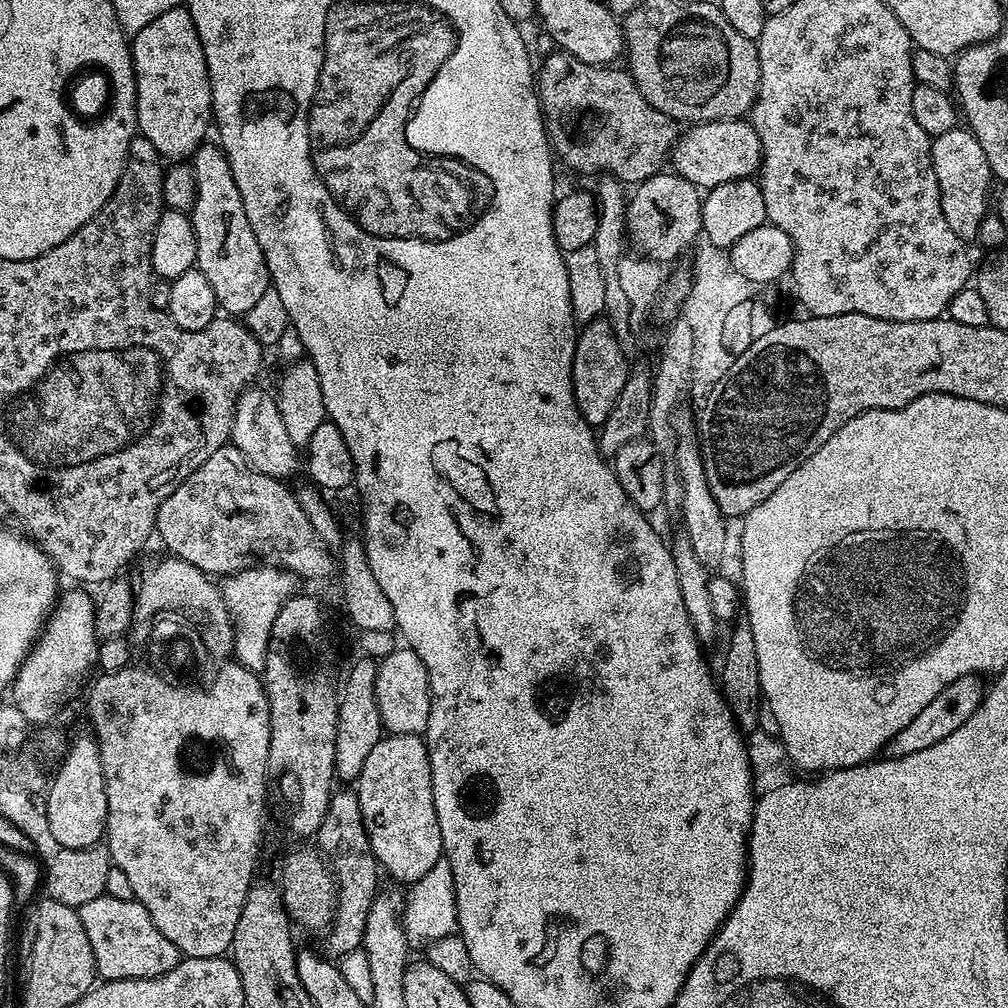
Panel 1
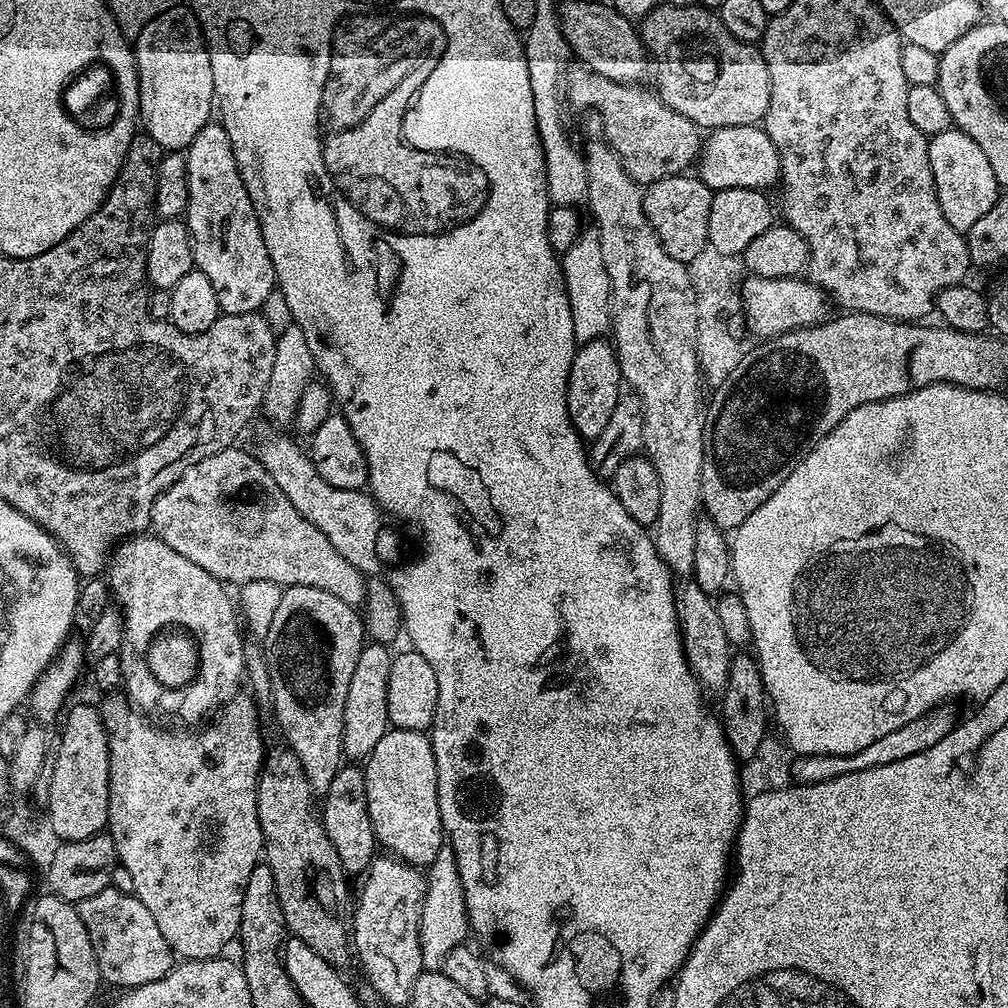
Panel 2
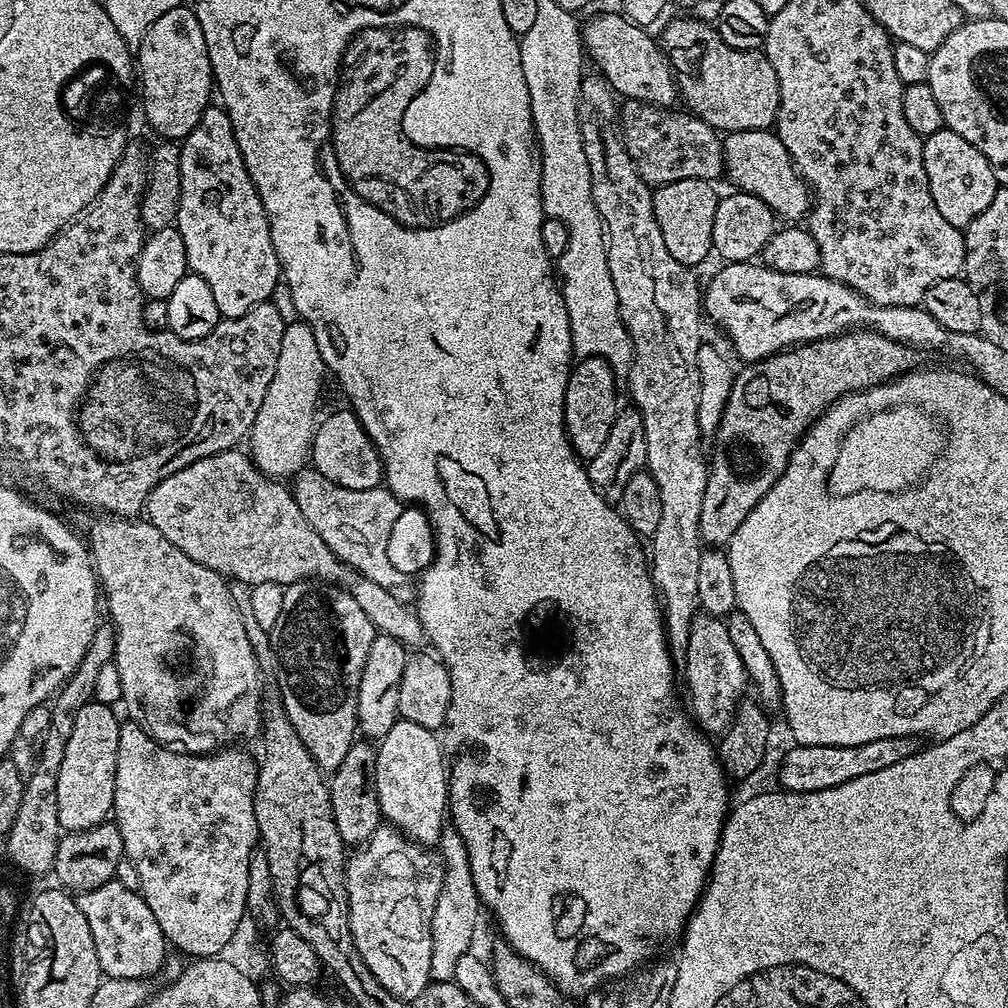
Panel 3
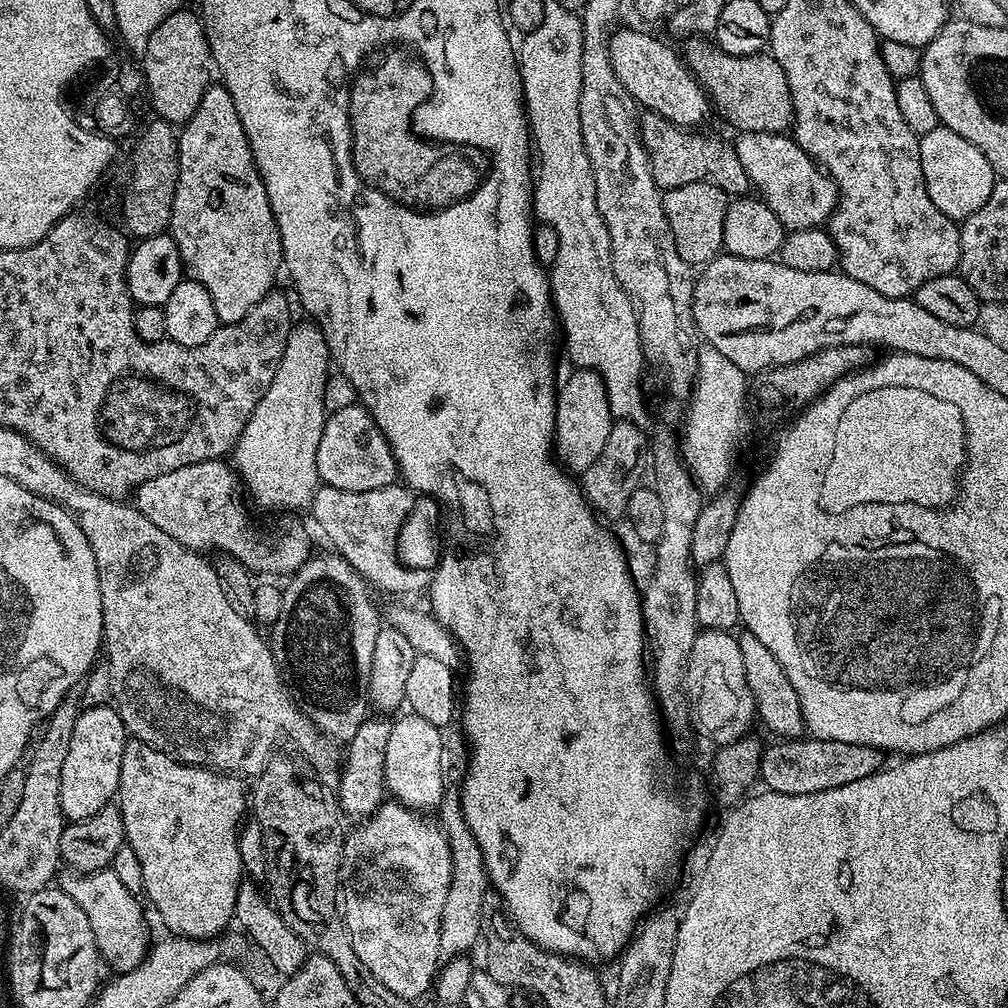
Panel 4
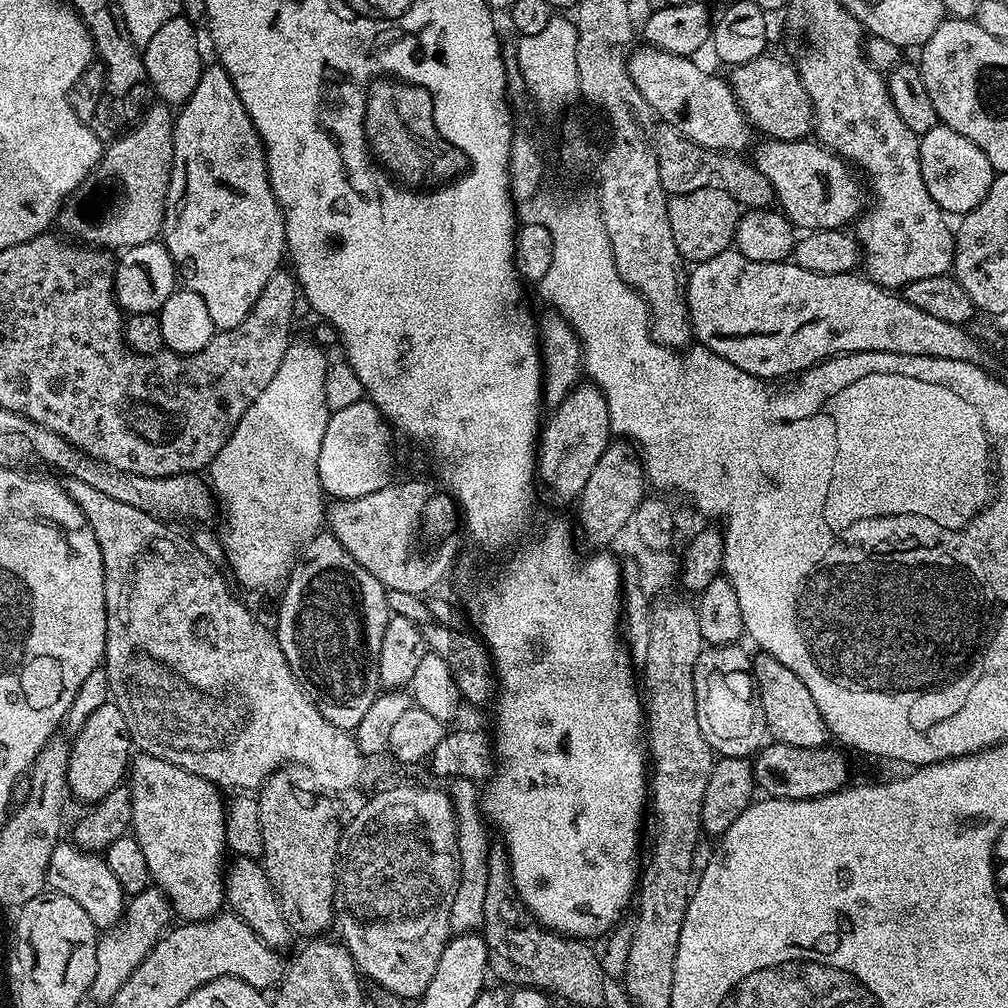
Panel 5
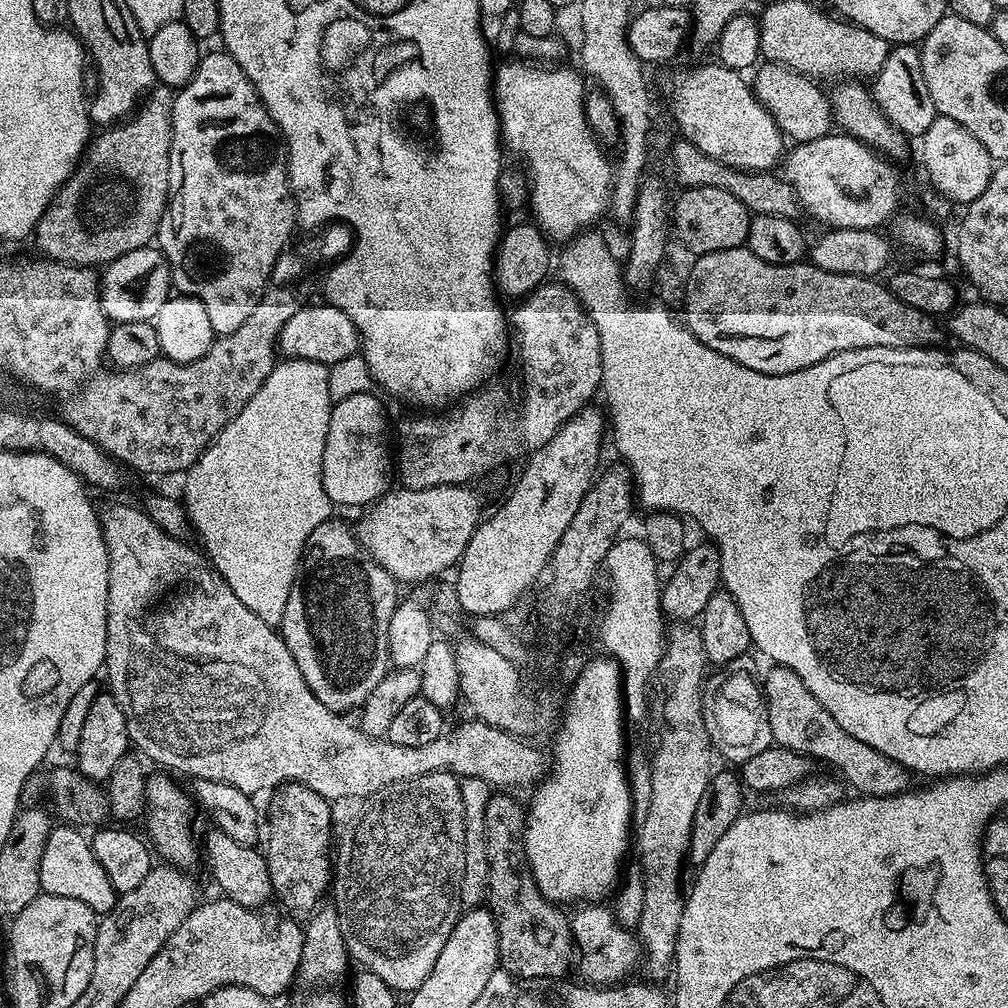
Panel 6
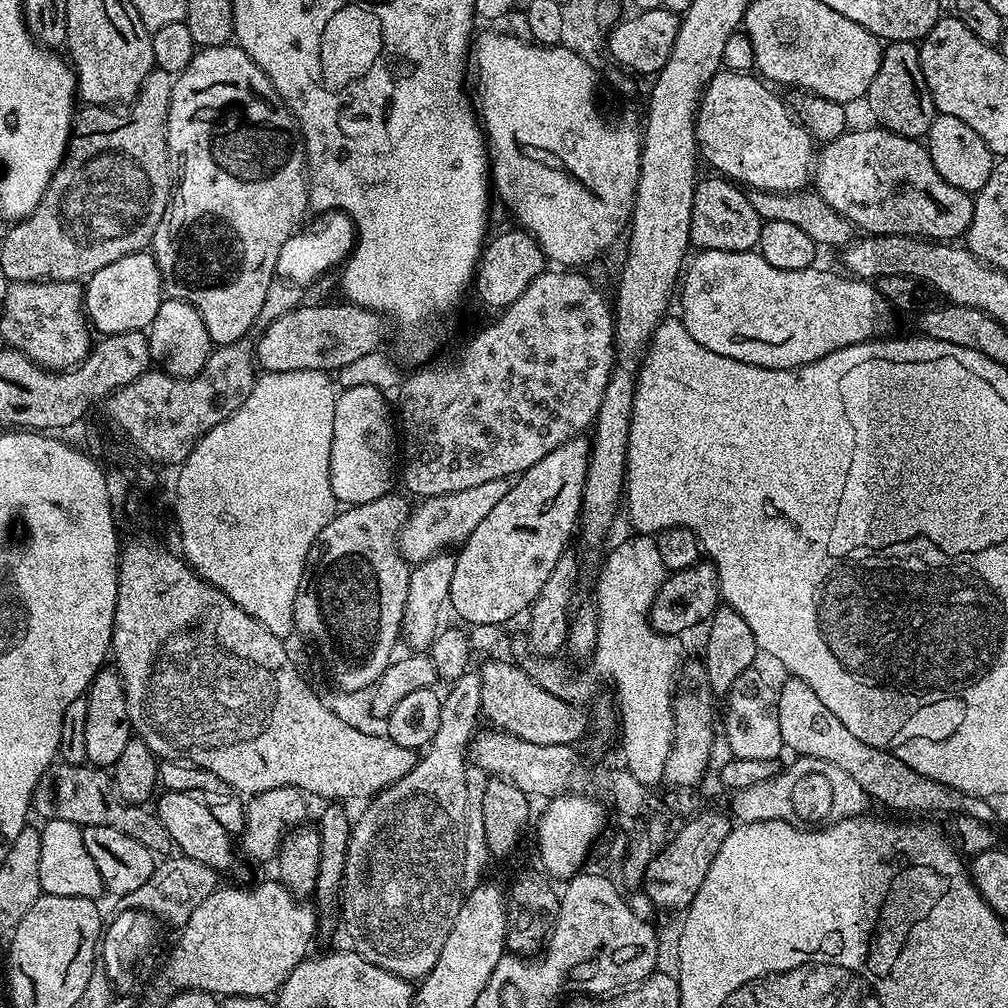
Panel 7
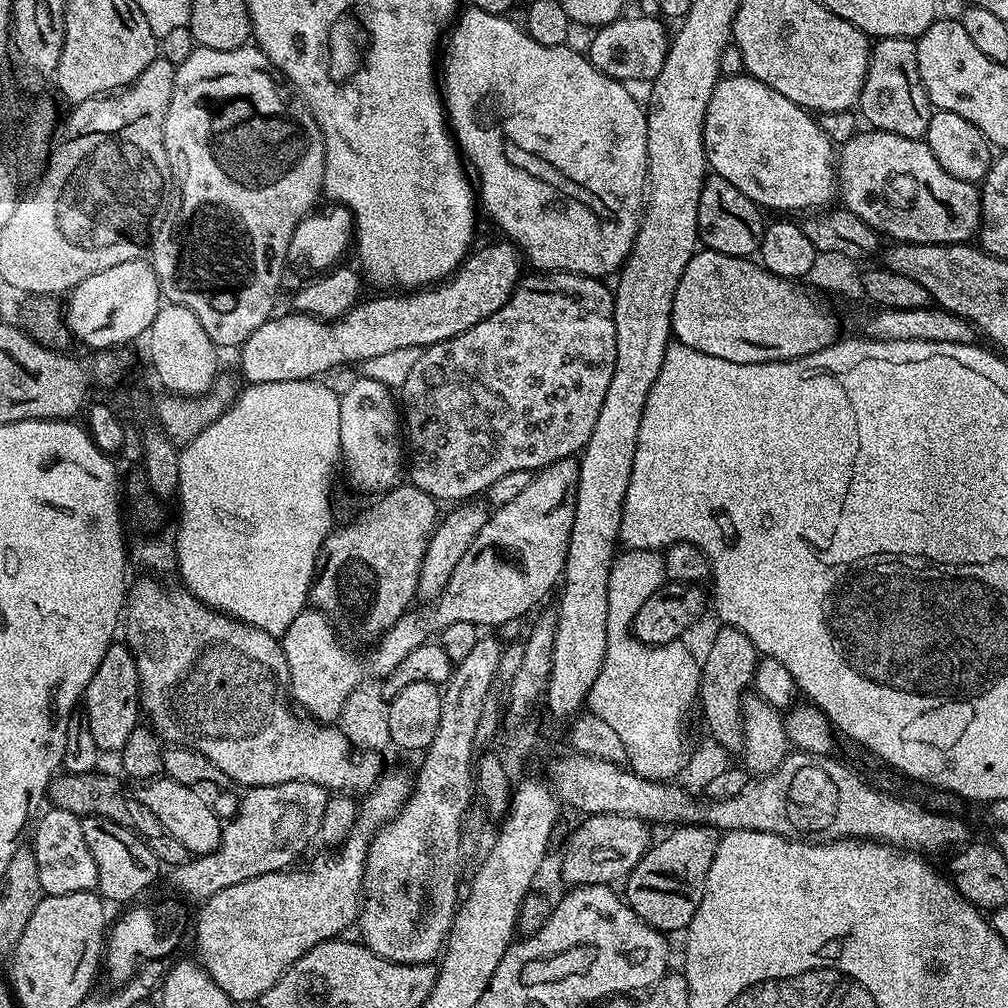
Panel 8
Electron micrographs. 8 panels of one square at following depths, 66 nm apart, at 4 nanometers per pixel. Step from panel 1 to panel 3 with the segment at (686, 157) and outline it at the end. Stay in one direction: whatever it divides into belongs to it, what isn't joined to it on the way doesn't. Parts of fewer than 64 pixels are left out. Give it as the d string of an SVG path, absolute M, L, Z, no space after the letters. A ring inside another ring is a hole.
M742 130L723 137L724 170L733 189L749 192L770 206L784 222L800 222L807 217L810 189L797 172L786 146L772 130Z

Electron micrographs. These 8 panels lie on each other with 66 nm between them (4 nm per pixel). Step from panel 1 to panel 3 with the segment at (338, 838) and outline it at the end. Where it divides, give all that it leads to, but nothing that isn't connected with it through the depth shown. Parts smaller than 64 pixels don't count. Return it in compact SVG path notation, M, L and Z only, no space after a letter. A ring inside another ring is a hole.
M372 742L352 744L350 750L346 750L346 758L342 758L342 762L330 776L328 793L334 814L334 826L338 826L338 834L348 846L364 844L382 824L376 793L376 749L377 745Z

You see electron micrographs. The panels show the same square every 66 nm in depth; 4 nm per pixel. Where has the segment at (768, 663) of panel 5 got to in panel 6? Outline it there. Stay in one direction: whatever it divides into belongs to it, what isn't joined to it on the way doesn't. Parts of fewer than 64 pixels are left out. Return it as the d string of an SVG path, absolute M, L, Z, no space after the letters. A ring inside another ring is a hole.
M779 666L769 667L768 677L762 680L764 701L768 707L768 721L772 731L772 739L779 747L789 748L803 756L811 756L813 761L829 764L832 768L844 772L843 779L857 788L860 796L897 796L909 791L910 773L894 758L886 758L874 746L866 746L866 742L858 742L854 734L846 734L834 718L830 718L830 710L806 690L806 682L794 674L794 670Z

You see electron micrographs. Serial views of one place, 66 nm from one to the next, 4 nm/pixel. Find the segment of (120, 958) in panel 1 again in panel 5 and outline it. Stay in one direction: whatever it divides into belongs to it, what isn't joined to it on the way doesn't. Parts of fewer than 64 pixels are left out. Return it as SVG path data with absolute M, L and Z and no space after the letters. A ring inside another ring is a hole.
M68 842L54 846L54 854L50 854L50 866L46 870L47 887L58 894L66 894L66 898L74 898L86 914L90 914L90 922L94 922L97 930L107 930L119 924L124 918L126 893L114 878L110 866L103 855L94 852L81 852L79 848Z

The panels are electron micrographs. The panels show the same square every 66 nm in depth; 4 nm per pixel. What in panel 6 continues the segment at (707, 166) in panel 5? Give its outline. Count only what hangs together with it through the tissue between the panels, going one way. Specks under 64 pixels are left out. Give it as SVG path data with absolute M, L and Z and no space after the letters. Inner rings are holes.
M680 138L677 141L672 148L672 168L676 171L676 180L681 189L714 186L718 190L726 190L734 194L734 198L738 198L738 202L742 202L742 206L746 206L753 216L777 216L796 220L801 215L802 209L795 190L779 175L772 172L740 172L702 154L698 146L686 139Z

